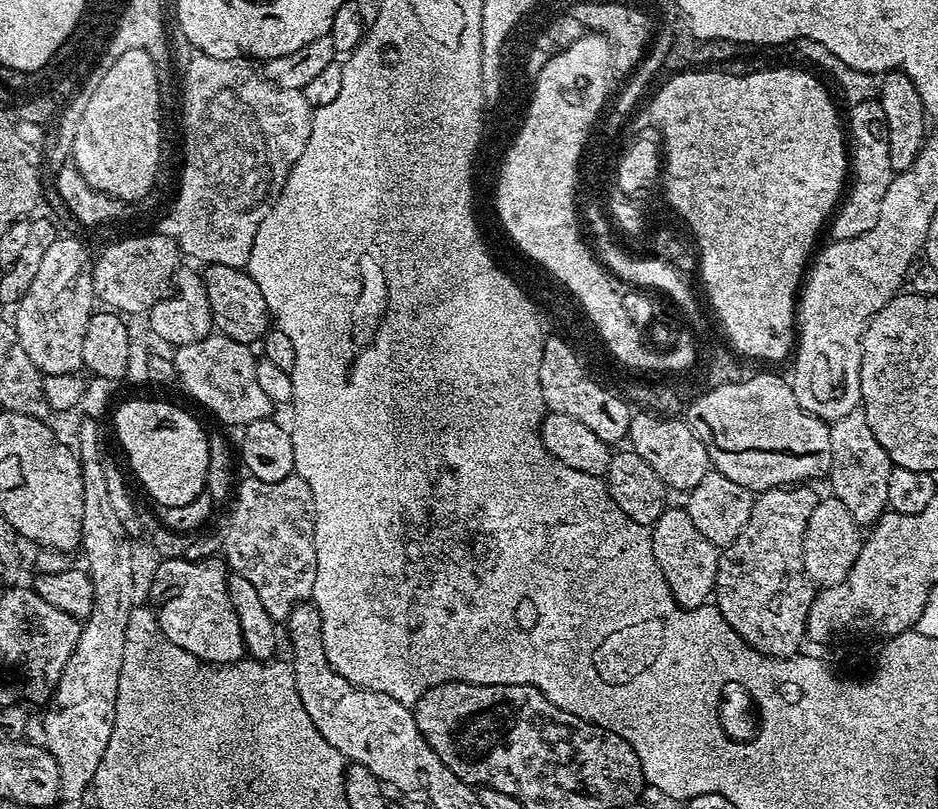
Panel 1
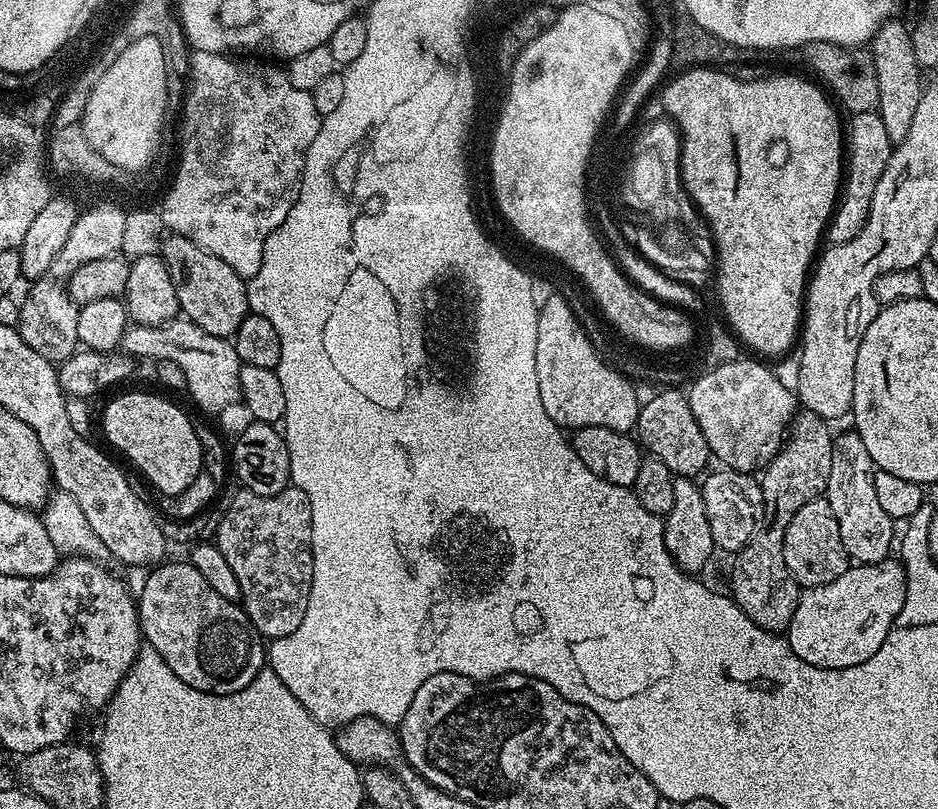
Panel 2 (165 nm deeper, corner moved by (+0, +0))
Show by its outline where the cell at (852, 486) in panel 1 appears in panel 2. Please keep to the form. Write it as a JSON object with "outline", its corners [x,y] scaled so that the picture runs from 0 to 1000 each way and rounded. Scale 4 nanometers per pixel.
{"outline":[[[904,532],[897,539],[894,535],[887,545],[881,617],[885,621],[885,630],[889,630],[889,640],[893,640],[893,660],[898,660],[898,675],[913,697],[946,692],[950,684],[947,681],[953,677],[953,645],[936,622],[936,611],[932,606],[933,590],[932,575],[919,541],[910,532]]]}

